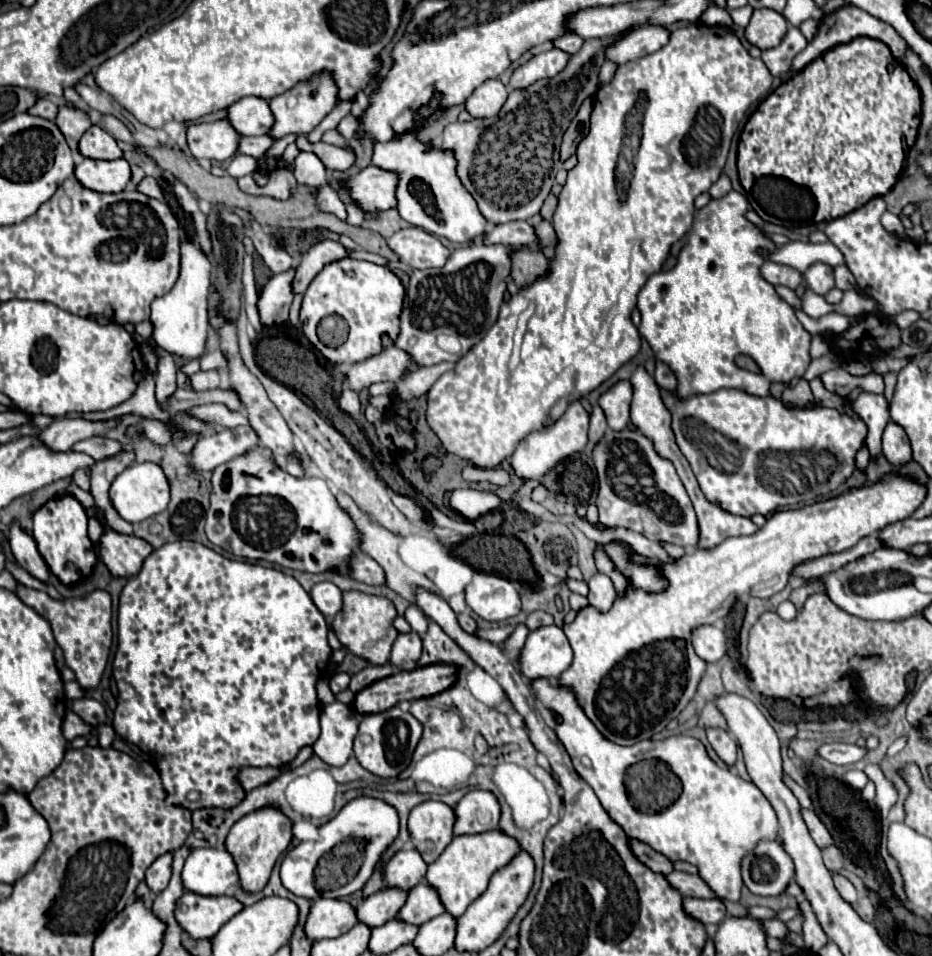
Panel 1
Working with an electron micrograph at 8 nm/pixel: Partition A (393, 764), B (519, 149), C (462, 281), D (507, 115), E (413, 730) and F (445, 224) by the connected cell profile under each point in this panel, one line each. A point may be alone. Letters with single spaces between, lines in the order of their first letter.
A E
B D
C
F

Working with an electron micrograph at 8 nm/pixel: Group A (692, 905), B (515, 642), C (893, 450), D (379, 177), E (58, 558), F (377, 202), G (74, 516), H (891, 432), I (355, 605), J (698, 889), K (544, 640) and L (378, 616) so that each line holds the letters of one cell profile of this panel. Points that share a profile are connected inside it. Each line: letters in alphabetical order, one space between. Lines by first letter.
A
B
C H
D F
E G
I L
J
K

